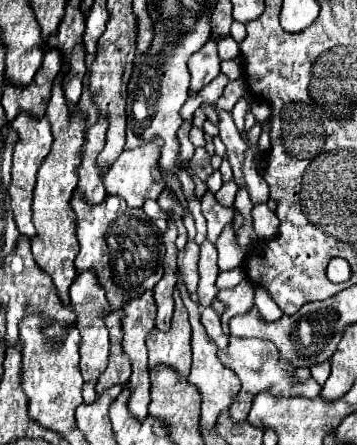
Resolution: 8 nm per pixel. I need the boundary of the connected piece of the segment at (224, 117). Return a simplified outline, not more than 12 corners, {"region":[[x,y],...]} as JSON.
{"region":[[217,109],[219,137],[237,185],[241,173],[245,143],[229,111]]}

